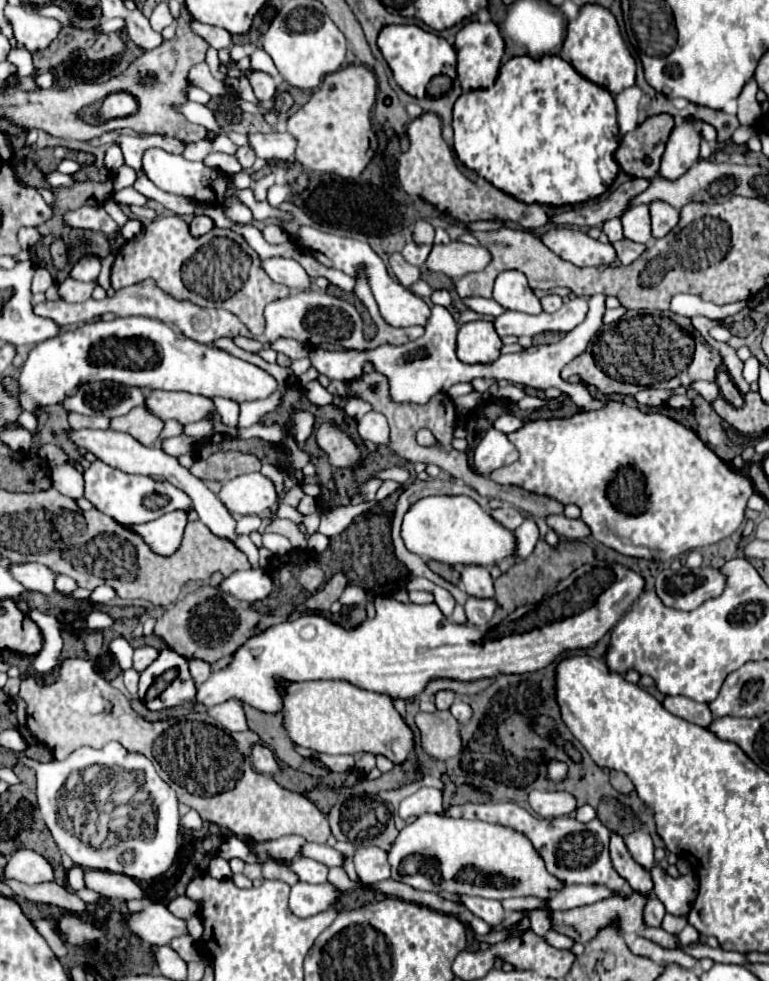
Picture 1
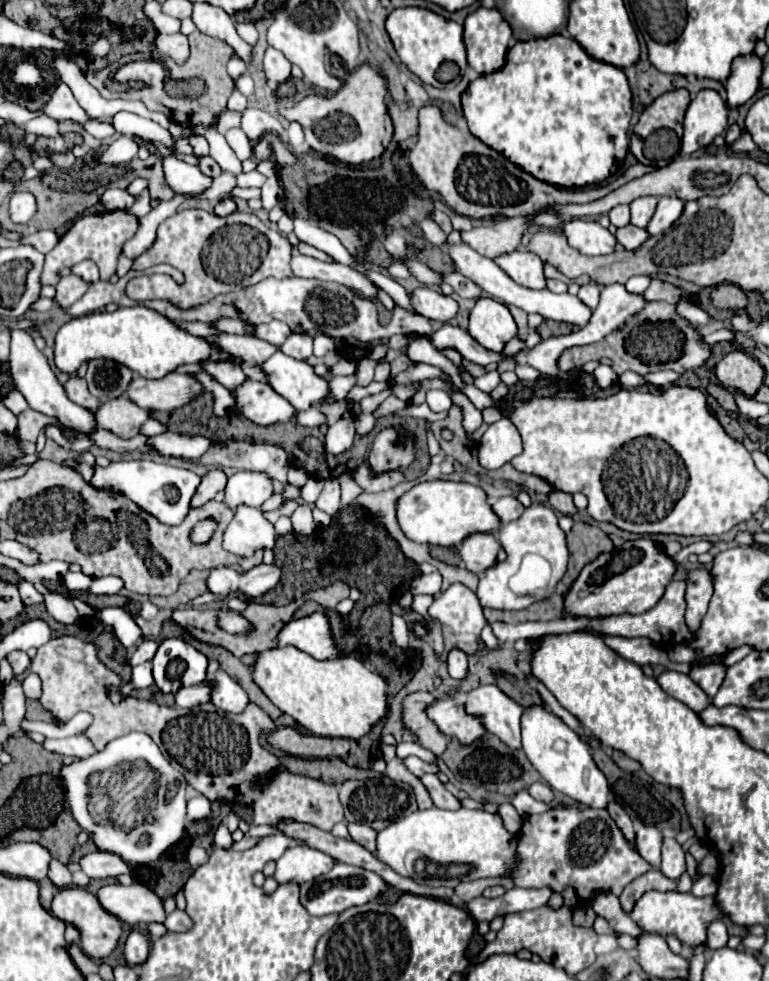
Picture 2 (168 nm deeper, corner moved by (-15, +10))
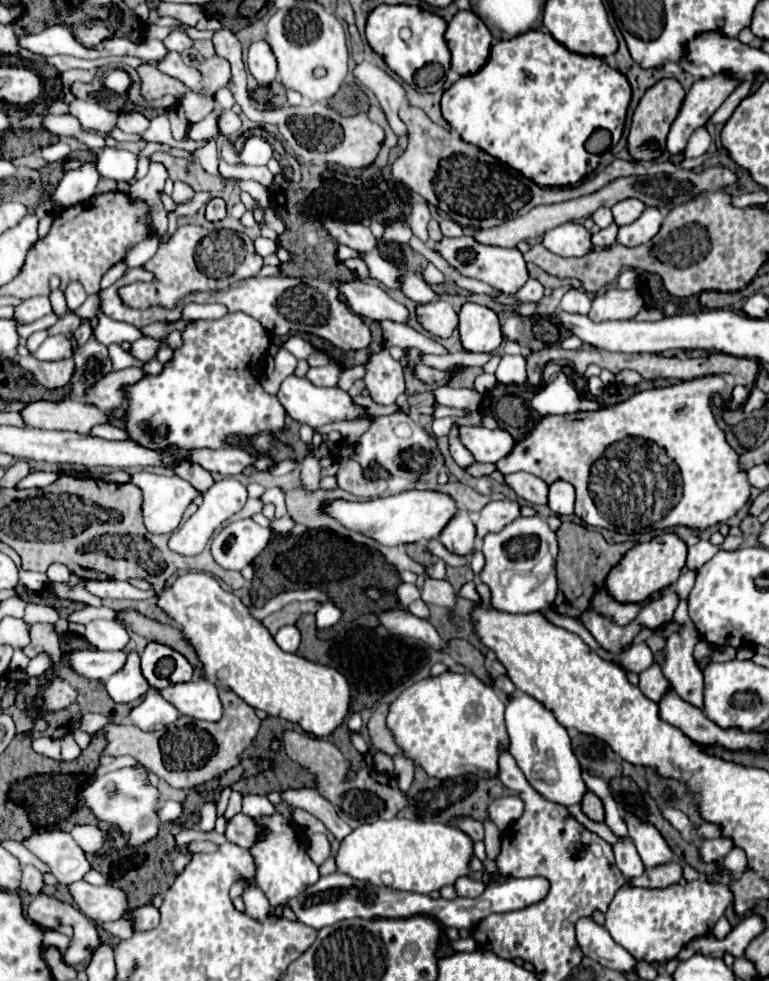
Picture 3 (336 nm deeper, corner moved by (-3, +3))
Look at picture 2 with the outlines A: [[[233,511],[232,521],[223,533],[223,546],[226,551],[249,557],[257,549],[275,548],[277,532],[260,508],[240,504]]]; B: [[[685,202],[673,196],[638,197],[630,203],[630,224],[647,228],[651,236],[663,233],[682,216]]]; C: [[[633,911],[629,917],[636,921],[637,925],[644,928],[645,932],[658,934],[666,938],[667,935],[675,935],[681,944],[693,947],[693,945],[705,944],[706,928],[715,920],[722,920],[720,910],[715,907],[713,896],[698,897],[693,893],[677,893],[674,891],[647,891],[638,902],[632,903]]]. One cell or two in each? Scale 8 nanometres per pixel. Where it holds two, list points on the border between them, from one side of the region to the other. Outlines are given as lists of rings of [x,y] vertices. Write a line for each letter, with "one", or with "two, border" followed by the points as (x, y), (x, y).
A: one
B: two, border (659, 198), (656, 208), (648, 221), (647, 228)
C: one

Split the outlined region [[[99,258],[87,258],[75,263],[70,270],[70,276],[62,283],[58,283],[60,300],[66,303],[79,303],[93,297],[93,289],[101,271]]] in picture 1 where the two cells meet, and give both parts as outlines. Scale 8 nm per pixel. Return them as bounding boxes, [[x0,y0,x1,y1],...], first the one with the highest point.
[[70,258,101,282],[58,277,98,303]]

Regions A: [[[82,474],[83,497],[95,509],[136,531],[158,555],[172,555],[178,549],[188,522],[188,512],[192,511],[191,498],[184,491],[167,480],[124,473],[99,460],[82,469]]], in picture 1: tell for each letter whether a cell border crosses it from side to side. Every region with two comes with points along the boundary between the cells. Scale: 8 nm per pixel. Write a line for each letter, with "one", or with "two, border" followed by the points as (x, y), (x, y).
A: two, border (188, 511), (175, 509), (149, 522), (128, 526)

